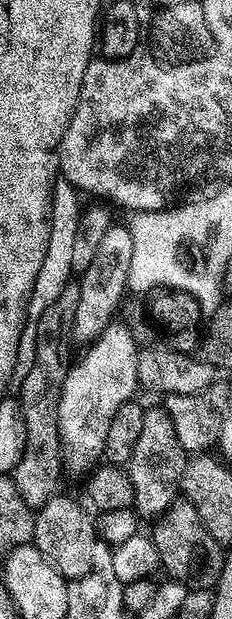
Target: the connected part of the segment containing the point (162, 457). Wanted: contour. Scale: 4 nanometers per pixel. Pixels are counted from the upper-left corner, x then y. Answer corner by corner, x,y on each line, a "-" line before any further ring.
149,407
143,417
143,430
139,432
139,441
131,453
127,470
133,486
133,507
142,520
156,520
173,506
179,495
179,484
187,453
175,437
174,426
168,414
160,407

